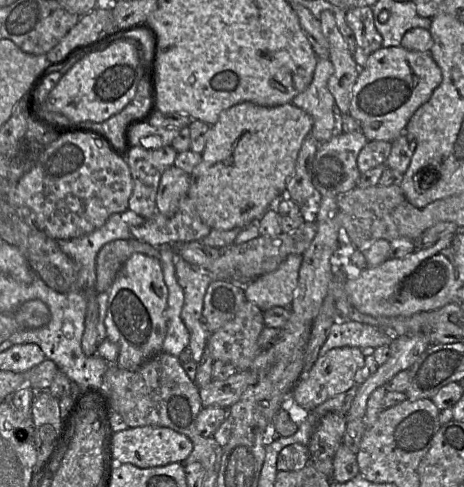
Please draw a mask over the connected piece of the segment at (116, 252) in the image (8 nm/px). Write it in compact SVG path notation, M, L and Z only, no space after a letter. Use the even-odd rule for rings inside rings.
M117 239L106 243L96 257L96 283L98 293L108 291L126 260L134 253L160 259L160 249L149 243L130 239Z

